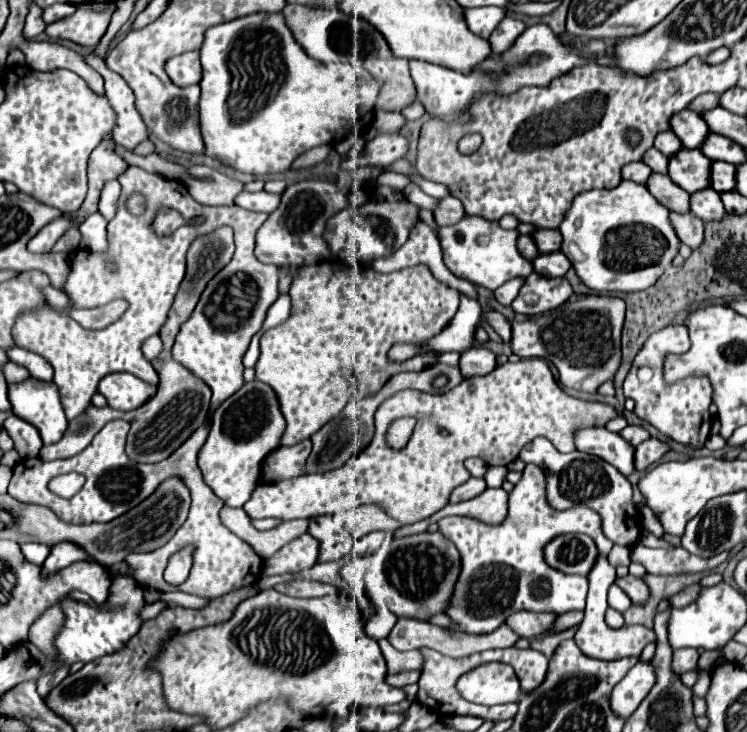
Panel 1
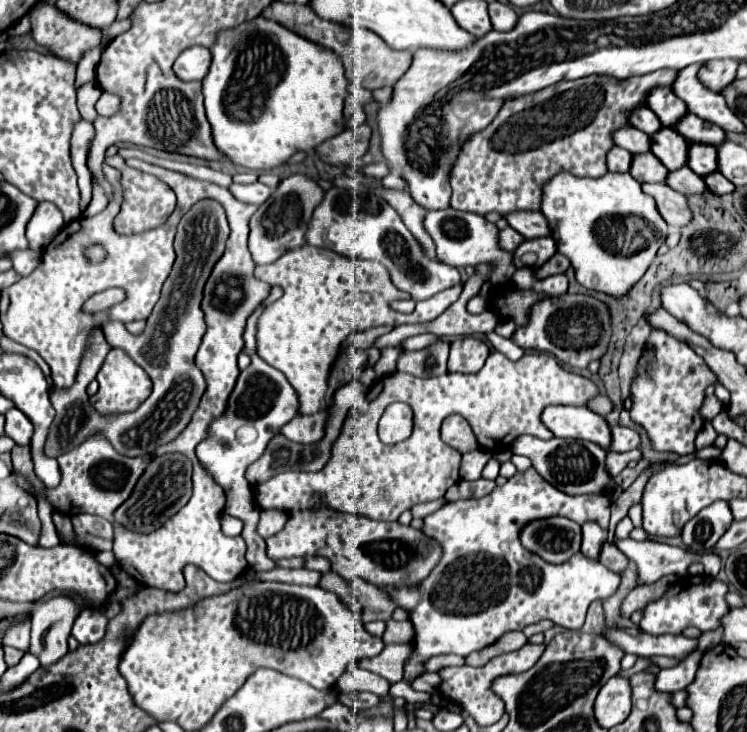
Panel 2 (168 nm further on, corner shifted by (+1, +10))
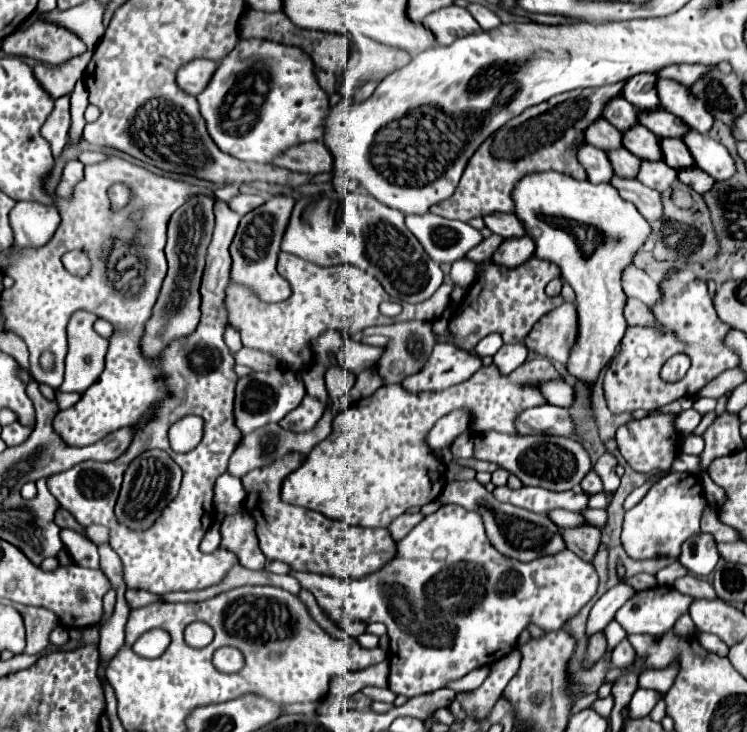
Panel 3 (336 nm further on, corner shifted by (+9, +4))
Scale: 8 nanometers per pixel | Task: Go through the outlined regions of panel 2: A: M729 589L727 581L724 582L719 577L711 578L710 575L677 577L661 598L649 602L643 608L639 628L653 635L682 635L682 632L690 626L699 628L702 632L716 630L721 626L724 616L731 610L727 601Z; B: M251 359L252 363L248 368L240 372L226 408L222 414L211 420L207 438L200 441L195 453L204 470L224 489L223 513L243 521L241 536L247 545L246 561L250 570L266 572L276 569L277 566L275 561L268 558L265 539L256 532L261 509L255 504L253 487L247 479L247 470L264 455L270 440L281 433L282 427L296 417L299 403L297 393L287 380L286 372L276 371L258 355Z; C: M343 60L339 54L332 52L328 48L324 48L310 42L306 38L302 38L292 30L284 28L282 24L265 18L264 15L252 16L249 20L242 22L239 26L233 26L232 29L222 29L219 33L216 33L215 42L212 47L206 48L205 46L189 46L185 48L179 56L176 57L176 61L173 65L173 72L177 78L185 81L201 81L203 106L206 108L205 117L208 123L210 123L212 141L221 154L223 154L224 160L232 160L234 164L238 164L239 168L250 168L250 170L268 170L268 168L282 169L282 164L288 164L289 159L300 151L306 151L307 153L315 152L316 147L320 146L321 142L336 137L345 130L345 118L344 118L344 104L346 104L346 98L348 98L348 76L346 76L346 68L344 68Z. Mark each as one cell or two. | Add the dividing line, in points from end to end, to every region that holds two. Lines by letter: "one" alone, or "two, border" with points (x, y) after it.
A: one
B: one
C: two, border (209, 48), (210, 63), (201, 81)

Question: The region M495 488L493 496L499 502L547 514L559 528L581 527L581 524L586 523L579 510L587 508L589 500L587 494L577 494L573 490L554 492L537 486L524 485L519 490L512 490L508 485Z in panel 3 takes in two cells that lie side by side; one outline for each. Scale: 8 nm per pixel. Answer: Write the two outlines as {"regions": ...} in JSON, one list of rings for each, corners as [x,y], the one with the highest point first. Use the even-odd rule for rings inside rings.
{"regions":[[[[508,485],[496,486],[493,496],[499,502],[507,502],[540,514],[547,514],[551,509],[565,508],[571,511],[586,509],[587,494],[577,494],[573,490],[554,492],[537,486],[521,486],[519,490],[512,490]]],[[[565,508],[551,509],[547,515],[559,528],[581,527],[581,524],[586,523],[580,513]]]]}

